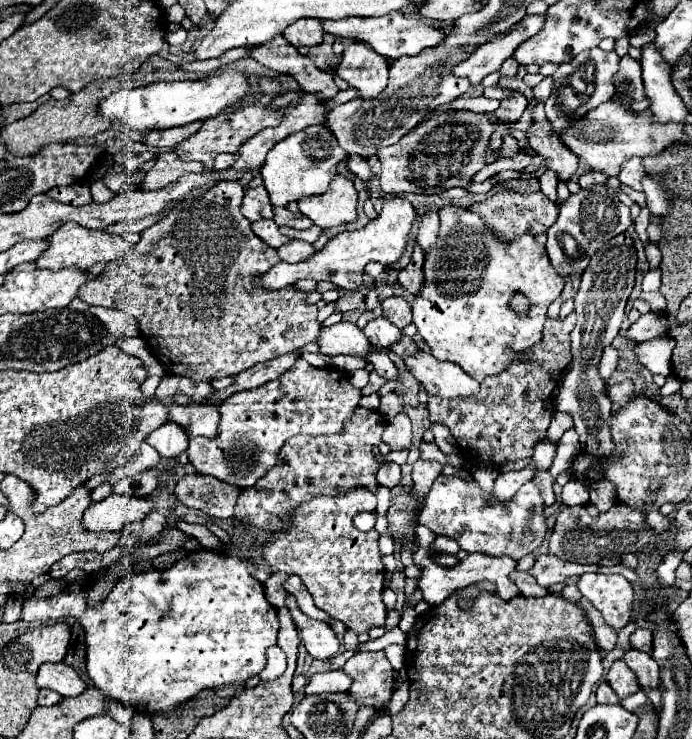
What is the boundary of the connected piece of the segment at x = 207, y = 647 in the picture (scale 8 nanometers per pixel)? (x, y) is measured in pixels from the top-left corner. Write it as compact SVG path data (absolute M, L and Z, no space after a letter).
M200 549L200 553L190 553L188 557L180 559L176 565L172 565L166 571L152 571L152 573L134 574L121 578L116 587L112 589L112 593L104 599L104 603L98 609L88 609L86 607L86 583L70 583L58 597L52 599L24 599L24 609L22 609L22 619L24 621L36 621L36 623L48 623L60 617L76 617L84 631L86 631L86 645L88 645L88 657L86 657L86 667L88 667L88 675L94 681L94 685L104 691L104 695L122 701L130 711L134 713L146 713L146 715L156 715L156 713L172 713L176 709L180 709L188 699L194 699L200 691L204 689L212 689L212 687L220 687L220 685L240 685L250 677L260 675L260 671L266 667L266 649L276 645L276 633L278 633L278 617L276 617L276 609L264 599L264 587L260 581L256 581L252 577L252 571L256 569L254 563L240 559L240 557L230 557L230 555L220 555L220 553L210 553L206 549Z

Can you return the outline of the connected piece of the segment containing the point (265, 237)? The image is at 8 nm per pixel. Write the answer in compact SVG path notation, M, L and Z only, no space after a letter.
M260 219L260 221L252 223L252 231L256 237L260 237L270 247L280 247L280 243L288 241L288 237L284 237L280 233L280 229L276 227L274 219Z

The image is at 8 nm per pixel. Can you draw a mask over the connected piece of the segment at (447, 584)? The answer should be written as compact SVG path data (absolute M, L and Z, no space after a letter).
M419 524L416 528L418 549L413 553L413 560L417 565L422 566L422 593L424 593L424 599L430 605L442 603L450 593L454 593L458 589L464 589L464 587L476 585L476 583L486 583L486 581L494 585L494 593L498 597L502 597L502 599L512 599L512 597L518 595L518 587L508 577L516 569L516 561L512 557L508 557L508 555L498 555L496 557L496 555L472 553L472 555L468 555L464 561L460 561L454 567L442 567L442 565L436 565L436 563L428 561L426 557L426 551L428 551L428 547L430 547L435 538L436 535L426 526Z

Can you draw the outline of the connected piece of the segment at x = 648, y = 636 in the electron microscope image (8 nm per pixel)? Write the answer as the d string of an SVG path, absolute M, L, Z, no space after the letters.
M638 627L638 629L630 635L630 645L632 645L634 649L640 649L640 651L650 653L650 651L652 651L652 629L642 629L642 627Z

